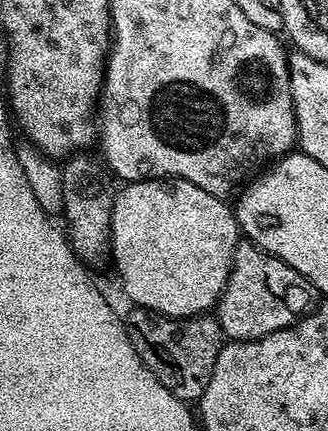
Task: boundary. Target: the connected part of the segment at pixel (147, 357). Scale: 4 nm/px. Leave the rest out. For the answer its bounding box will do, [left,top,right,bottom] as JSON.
[124,308,224,404]

